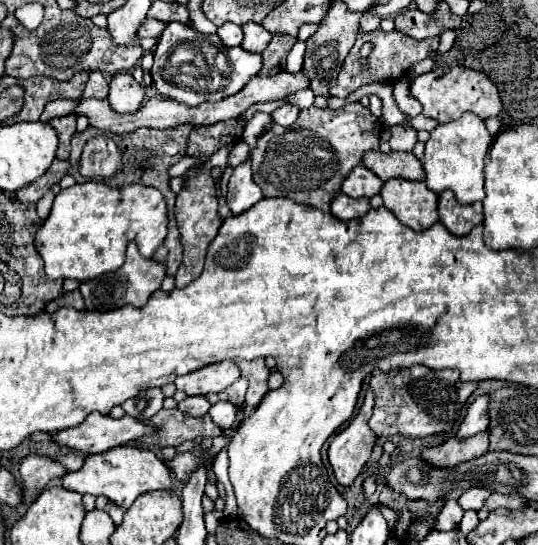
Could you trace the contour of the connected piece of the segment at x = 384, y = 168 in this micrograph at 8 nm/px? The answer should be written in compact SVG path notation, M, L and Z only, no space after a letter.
M365 152L363 166L375 172L383 182L397 176L405 180L425 180L423 166L411 152Z

